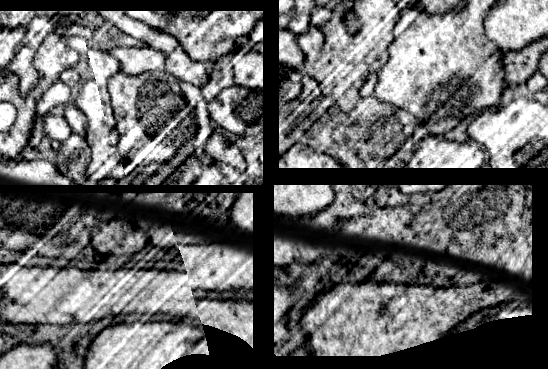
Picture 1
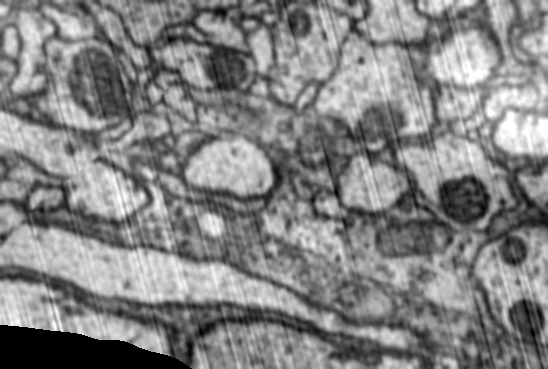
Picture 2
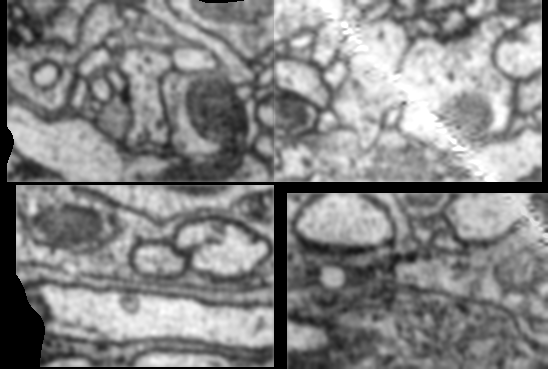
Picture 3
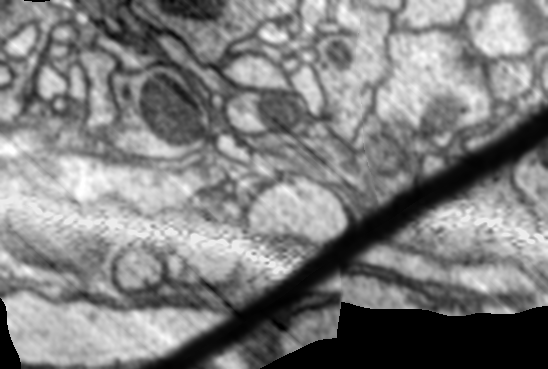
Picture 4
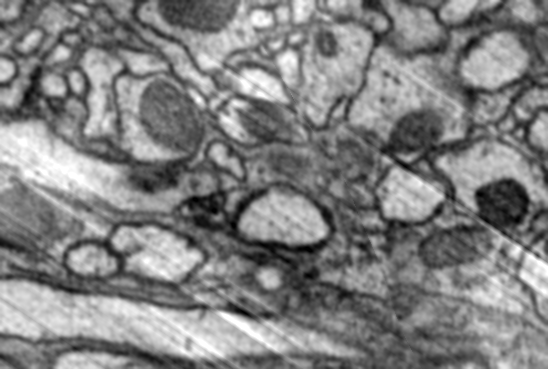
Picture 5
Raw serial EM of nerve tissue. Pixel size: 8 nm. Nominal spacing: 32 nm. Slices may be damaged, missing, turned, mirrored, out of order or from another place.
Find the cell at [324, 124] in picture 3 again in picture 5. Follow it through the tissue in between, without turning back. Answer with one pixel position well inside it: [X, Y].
[301, 135]

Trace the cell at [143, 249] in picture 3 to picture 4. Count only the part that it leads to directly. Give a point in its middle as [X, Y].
[135, 270]

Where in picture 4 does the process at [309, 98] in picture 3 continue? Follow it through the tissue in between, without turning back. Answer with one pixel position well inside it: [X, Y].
[248, 71]

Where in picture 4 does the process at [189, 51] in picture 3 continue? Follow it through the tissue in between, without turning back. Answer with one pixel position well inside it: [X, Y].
[130, 57]

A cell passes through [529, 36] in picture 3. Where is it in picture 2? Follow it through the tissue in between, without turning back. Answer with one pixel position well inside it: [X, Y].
[469, 58]

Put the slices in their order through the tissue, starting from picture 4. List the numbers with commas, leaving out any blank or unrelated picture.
4, 2, 5, 1, 3

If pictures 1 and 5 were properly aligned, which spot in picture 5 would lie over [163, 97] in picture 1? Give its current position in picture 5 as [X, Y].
[169, 100]

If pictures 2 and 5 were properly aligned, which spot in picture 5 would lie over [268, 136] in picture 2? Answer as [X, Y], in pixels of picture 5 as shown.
[316, 185]

